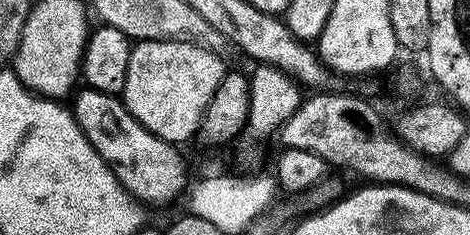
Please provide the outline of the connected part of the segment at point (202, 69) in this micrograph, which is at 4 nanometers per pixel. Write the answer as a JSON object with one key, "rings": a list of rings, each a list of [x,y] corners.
{"rings":[[[142,39],[132,44],[131,61],[127,65],[127,85],[123,92],[125,107],[151,134],[174,145],[181,145],[184,139],[198,134],[207,105],[215,89],[219,89],[219,81],[227,70],[227,64],[205,47],[208,46],[184,39]]]}

